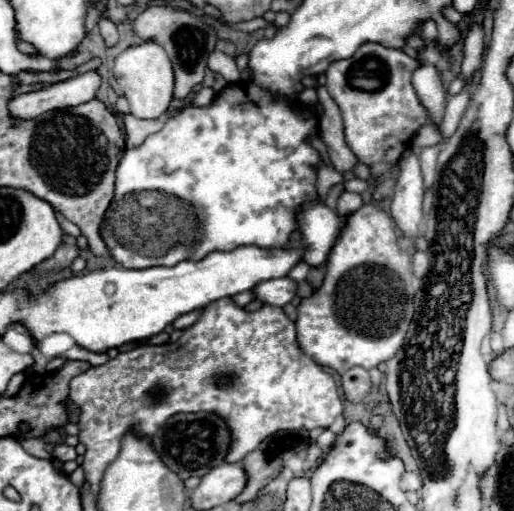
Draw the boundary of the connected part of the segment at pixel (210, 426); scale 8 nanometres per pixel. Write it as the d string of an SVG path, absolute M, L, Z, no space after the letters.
M177 413L167 419L167 423L151 437L153 449L159 453L161 461L177 473L181 479L193 475L205 475L209 469L225 463L225 457L231 447L231 429L223 417L215 413Z

